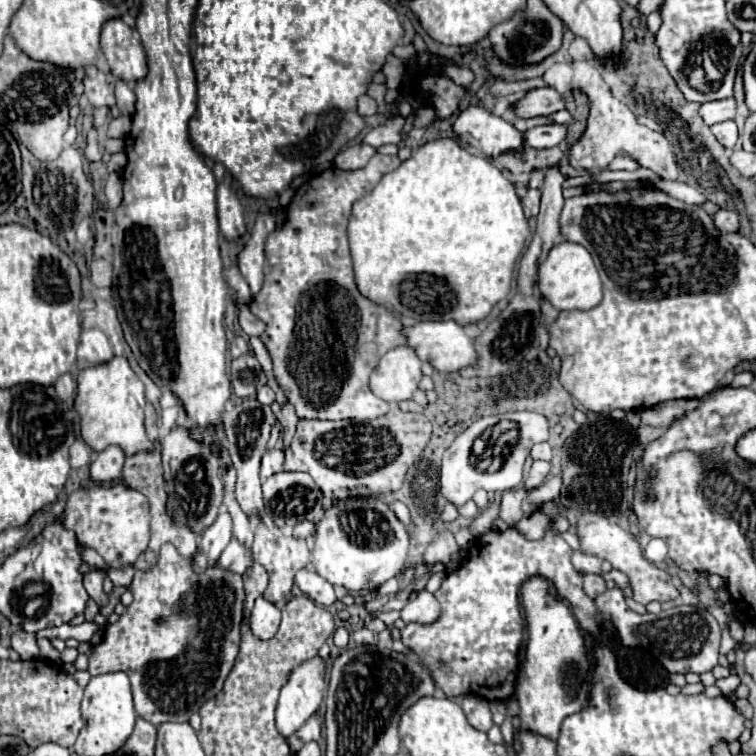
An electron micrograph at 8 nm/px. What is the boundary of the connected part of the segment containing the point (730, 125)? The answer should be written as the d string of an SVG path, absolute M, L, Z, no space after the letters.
M734 121L716 123L716 125L712 125L710 129L712 129L714 137L716 137L728 151L736 145L736 141L738 141L738 129L736 129L736 123L734 123Z

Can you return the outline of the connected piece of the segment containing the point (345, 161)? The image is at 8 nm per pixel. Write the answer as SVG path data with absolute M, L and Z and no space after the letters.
M356 143L356 145L340 151L334 159L334 165L344 171L356 171L356 169L362 169L370 161L372 155L376 155L374 147L370 147L366 143Z

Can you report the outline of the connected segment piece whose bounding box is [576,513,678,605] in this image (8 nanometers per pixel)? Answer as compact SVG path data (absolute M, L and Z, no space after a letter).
M582 513L582 517L578 517L578 521L576 521L576 535L580 539L580 551L608 561L614 569L618 569L630 577L630 585L634 589L634 599L638 603L646 605L650 601L672 601L678 597L678 589L672 583L672 577L664 569L658 569L652 563L648 563L640 551L638 541L622 527L610 523L606 517L602 517L598 513Z

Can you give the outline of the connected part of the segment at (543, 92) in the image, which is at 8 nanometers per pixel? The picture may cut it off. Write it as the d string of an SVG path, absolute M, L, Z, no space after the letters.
M540 87L528 91L512 105L512 113L516 117L536 117L536 115L552 115L564 109L564 97L552 87Z

